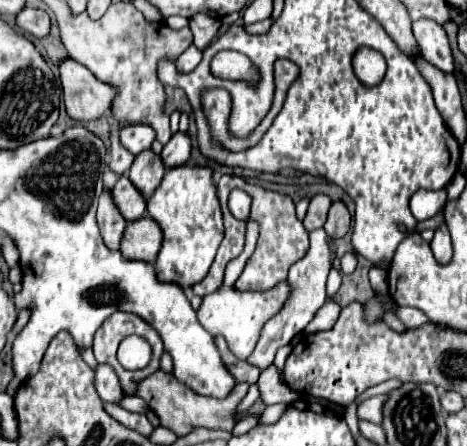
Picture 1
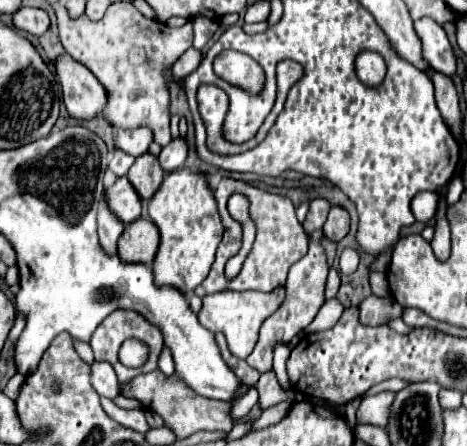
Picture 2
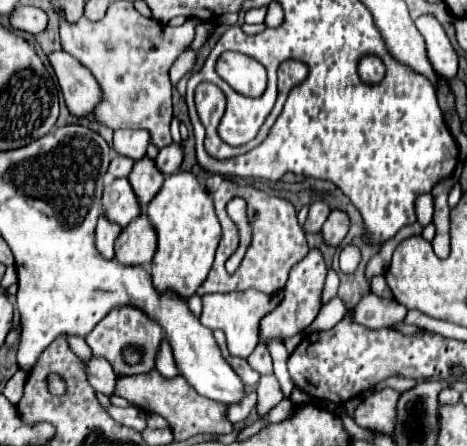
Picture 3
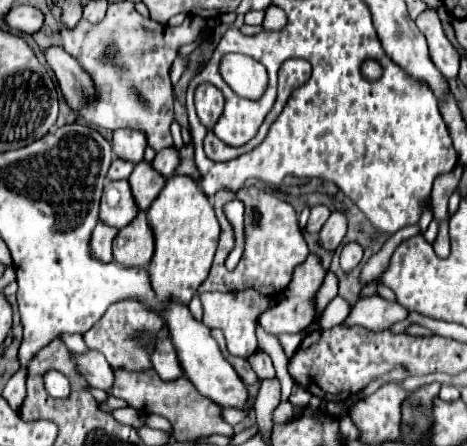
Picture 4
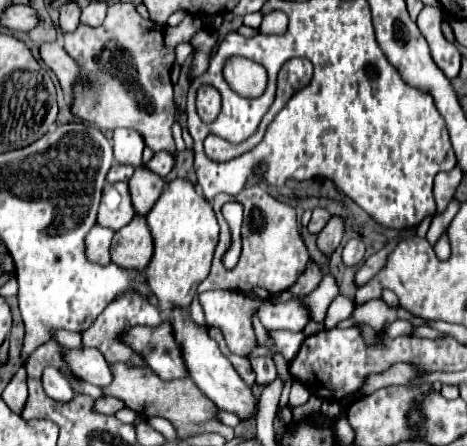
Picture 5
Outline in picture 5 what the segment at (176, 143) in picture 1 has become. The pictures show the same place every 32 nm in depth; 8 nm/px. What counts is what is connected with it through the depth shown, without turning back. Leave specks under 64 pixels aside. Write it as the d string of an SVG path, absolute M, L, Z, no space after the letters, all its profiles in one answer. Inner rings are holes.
M158 152L154 154L154 158L148 162L148 168L156 174L160 174L162 178L166 178L170 174L170 170L174 168L174 162L176 162L176 156L170 154L170 152Z

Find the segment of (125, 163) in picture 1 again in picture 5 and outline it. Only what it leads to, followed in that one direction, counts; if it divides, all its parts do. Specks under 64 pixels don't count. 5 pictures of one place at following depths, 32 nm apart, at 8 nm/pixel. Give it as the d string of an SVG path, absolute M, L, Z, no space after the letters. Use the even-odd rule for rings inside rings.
M114 162L106 178L108 178L108 182L118 182L118 180L126 182L132 176L132 172L134 172L134 168L130 164L118 164L118 162Z

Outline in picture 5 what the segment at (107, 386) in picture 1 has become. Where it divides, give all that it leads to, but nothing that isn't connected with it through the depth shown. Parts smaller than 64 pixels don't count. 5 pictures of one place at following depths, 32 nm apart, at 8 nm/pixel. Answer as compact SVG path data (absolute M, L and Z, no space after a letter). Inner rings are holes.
M66 348L66 360L76 376L80 376L84 382L90 382L98 388L106 388L112 382L110 364L96 352L96 348L82 348L82 350L68 350Z

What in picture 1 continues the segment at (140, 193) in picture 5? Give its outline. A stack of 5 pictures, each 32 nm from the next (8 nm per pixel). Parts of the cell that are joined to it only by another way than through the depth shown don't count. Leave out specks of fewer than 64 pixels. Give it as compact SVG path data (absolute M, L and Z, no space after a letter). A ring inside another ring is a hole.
M152 150L140 152L128 170L128 178L146 198L152 196L152 192L158 188L164 174L166 174L166 166L164 166L160 154L152 152Z

